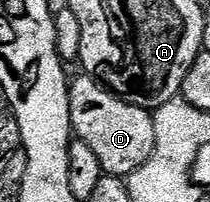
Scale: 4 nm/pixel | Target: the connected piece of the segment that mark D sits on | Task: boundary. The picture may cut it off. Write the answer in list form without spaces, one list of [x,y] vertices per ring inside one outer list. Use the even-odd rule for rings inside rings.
[[[90,76],[70,83],[71,128],[74,137],[93,150],[104,175],[126,179],[153,156],[155,120],[152,111],[129,104]]]

